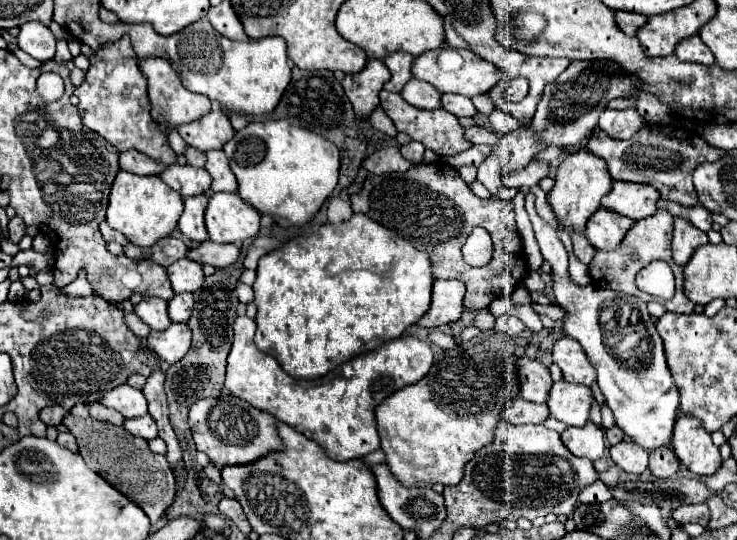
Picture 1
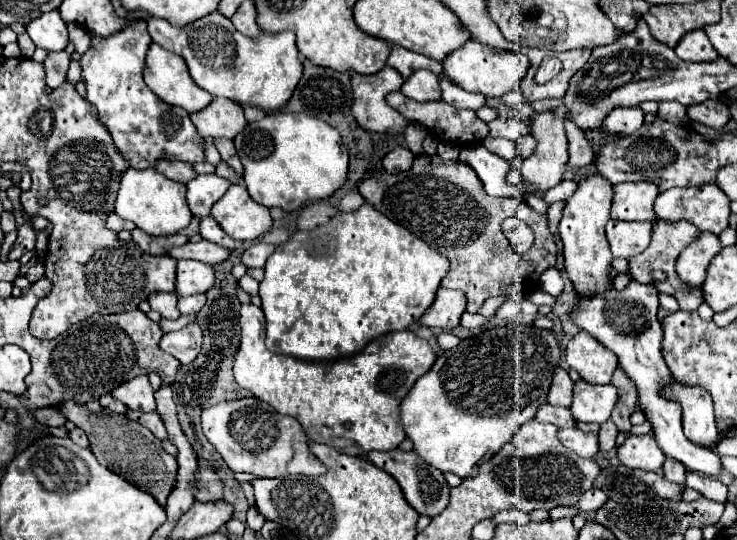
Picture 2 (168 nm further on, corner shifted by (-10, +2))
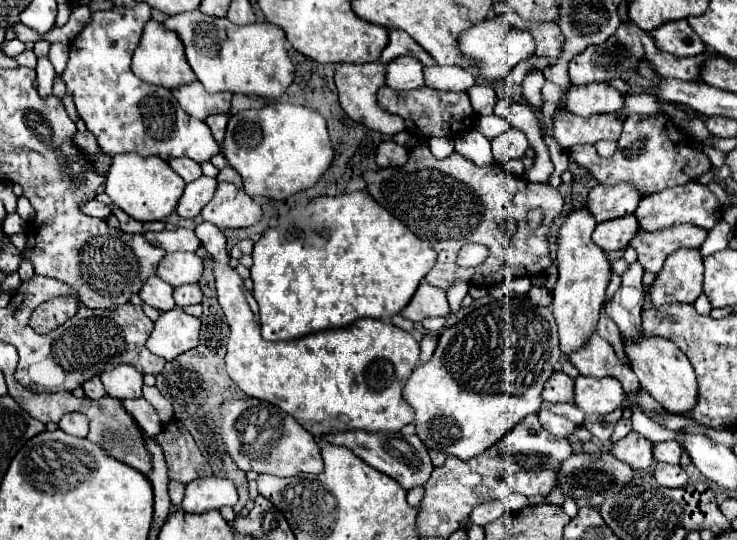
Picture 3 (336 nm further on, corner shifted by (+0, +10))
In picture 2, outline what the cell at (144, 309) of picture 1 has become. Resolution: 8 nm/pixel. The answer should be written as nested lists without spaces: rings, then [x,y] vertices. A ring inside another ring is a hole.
[[[155,292],[155,294],[151,294],[149,298],[149,304],[151,304],[151,308],[153,310],[157,310],[163,318],[179,318],[181,316],[181,312],[179,312],[179,308],[177,308],[177,294],[175,292]]]

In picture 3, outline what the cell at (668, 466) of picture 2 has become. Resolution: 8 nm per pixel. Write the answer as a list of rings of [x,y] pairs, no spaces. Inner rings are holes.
[[[655,464],[655,478],[661,486],[667,488],[681,488],[687,484],[687,474],[681,466],[671,466],[671,464]]]

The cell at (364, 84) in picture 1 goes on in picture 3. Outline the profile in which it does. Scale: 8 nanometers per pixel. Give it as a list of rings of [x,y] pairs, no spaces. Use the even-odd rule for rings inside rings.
[[[371,62],[371,64],[341,64],[335,72],[335,86],[337,86],[337,92],[339,92],[339,104],[341,108],[345,110],[345,114],[359,122],[359,124],[365,124],[367,128],[371,130],[377,130],[381,134],[397,134],[401,130],[405,130],[405,122],[401,116],[397,114],[391,114],[387,110],[383,110],[377,100],[375,100],[375,94],[381,86],[385,86],[385,74],[387,74],[387,68],[385,64],[381,62]]]

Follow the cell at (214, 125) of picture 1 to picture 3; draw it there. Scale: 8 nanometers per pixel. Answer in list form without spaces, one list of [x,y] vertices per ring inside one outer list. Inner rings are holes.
[[[197,80],[193,84],[185,84],[177,90],[173,90],[173,96],[181,104],[181,108],[197,120],[205,120],[215,114],[229,114],[231,112],[231,96],[233,96],[231,92],[211,94]]]

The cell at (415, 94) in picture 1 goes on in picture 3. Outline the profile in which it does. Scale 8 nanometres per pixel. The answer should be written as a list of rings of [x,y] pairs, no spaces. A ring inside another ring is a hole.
[[[411,56],[393,60],[393,64],[387,64],[387,86],[393,90],[423,88],[423,64],[419,60],[413,60]]]

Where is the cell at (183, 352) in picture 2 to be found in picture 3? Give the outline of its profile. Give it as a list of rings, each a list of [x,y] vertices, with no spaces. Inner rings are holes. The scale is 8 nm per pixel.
[[[175,306],[159,316],[147,340],[147,348],[165,360],[173,360],[199,344],[199,328],[199,318],[185,314],[179,306]]]

